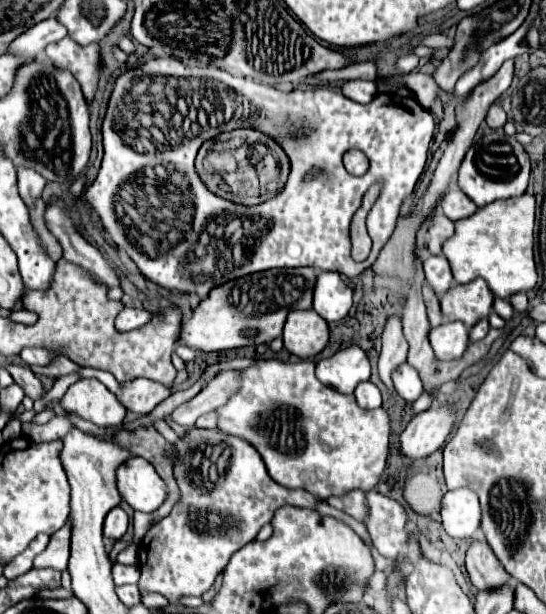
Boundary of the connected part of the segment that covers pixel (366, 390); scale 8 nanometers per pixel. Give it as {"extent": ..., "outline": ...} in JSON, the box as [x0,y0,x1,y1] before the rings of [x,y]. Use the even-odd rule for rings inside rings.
{"extent":[355,381,381,409],"outline":[[[365,381],[355,389],[355,399],[357,399],[359,407],[363,407],[363,409],[381,407],[381,393],[379,393],[377,385],[373,385],[371,381]]]}

